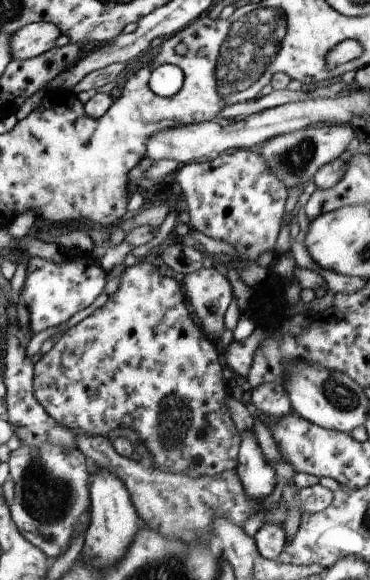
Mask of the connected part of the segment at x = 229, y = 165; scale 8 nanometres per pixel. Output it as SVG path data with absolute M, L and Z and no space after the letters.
M255 149L228 151L214 160L181 165L176 172L175 178L189 209L186 215L189 226L235 247L237 256L231 257L231 267L235 271L239 273L249 263L263 267L260 257L265 252L277 253L274 247L281 230L288 191L268 170Z

